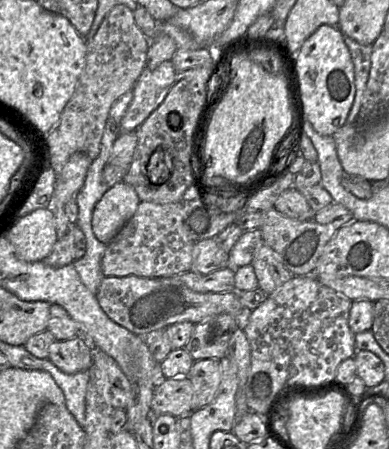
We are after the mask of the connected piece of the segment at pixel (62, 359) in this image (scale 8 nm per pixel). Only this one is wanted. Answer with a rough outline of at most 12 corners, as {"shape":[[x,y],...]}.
{"shape":[[81,337],[55,341],[48,359],[68,374],[88,371],[93,351]]}

